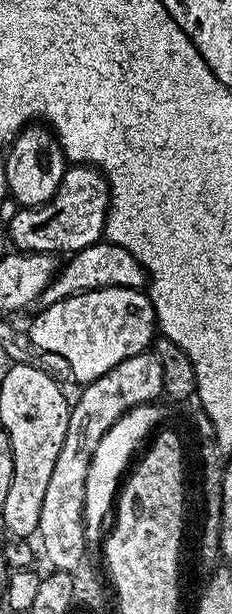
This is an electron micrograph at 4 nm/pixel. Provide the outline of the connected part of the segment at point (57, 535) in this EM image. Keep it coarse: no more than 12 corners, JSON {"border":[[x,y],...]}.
{"border":[[154,351],[82,389],[41,501],[37,541],[57,571],[85,551],[94,450],[131,408],[160,399]]}

